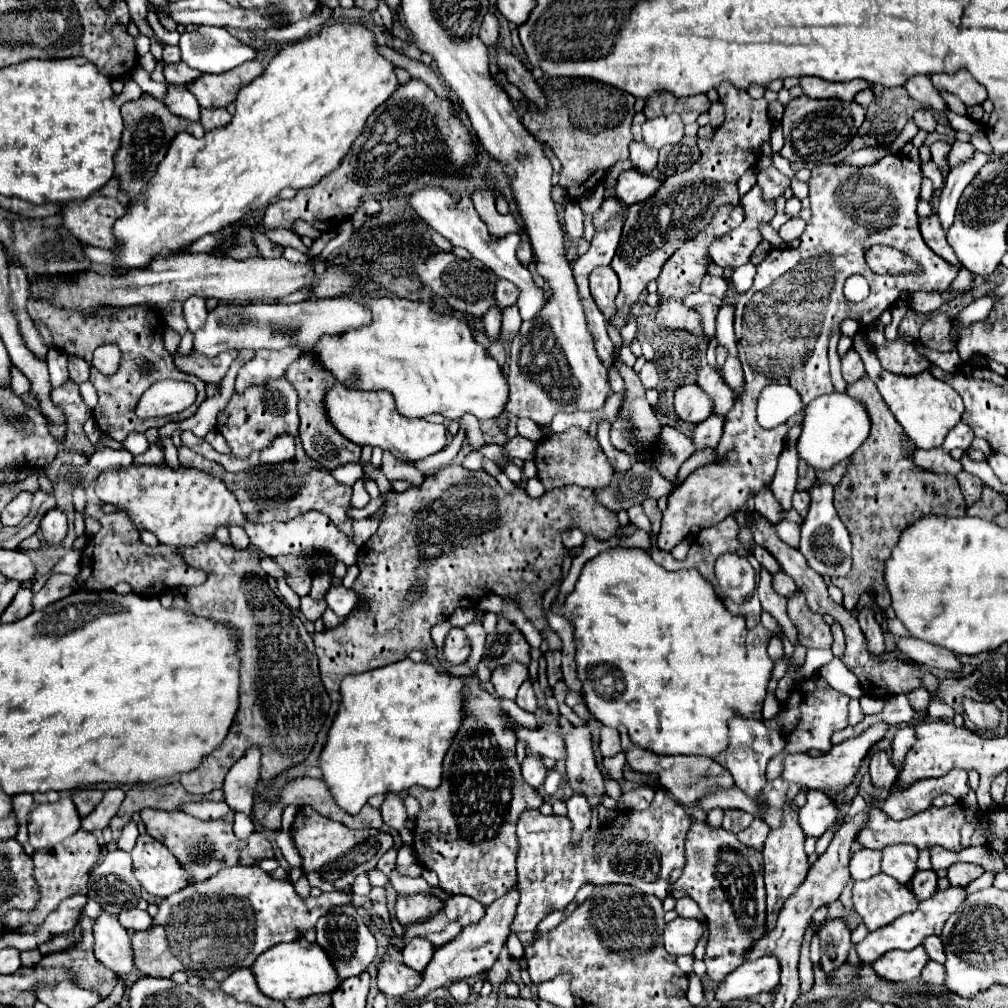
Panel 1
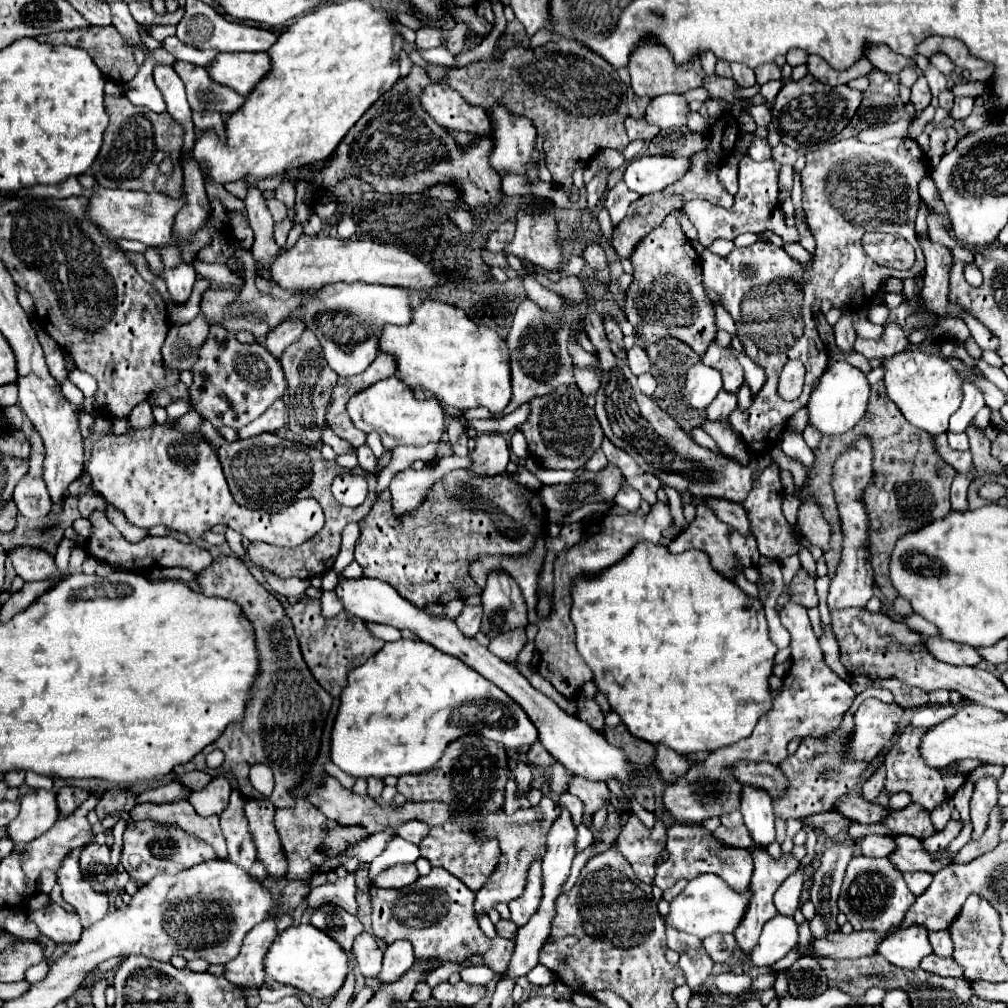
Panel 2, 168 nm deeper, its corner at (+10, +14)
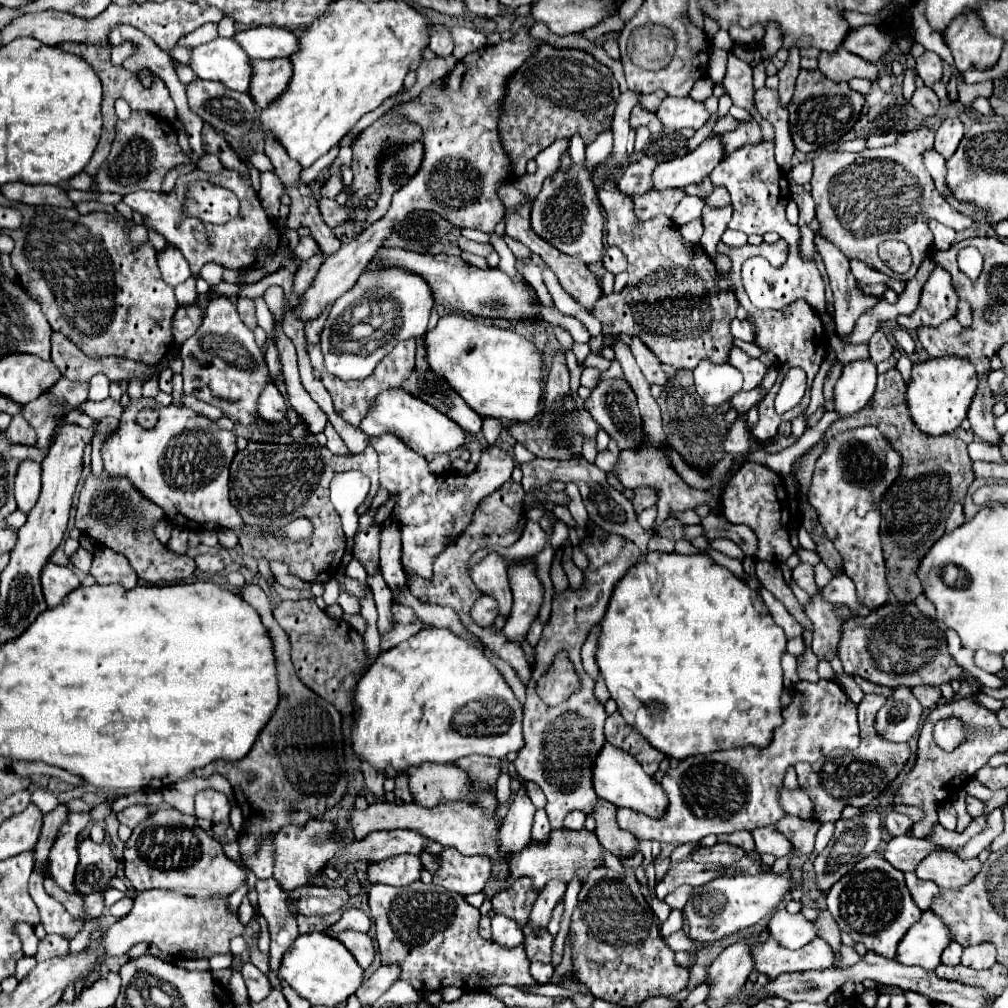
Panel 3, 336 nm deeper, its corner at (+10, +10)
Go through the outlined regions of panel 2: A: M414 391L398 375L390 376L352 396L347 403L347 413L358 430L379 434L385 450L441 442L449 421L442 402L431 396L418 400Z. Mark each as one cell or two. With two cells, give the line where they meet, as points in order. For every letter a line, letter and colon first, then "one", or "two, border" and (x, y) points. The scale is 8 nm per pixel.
A: one

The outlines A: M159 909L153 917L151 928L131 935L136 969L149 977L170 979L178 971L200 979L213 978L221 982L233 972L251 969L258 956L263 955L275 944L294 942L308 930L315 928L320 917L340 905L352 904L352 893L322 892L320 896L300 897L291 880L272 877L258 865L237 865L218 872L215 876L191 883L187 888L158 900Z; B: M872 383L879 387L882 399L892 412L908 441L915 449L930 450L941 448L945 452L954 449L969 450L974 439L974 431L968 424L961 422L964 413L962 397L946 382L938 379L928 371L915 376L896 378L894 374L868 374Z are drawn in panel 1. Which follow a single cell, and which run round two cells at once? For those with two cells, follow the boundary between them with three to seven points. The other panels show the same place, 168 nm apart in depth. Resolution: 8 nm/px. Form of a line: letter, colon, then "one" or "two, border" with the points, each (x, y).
A: one
B: two, border (960, 421), (947, 432), (939, 447)

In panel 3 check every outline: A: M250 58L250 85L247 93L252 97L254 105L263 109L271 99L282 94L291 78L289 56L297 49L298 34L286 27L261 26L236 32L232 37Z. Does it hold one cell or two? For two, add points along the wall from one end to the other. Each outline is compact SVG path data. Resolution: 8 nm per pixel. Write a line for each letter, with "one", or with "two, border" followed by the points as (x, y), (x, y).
A: two, border (288, 58), (269, 59), (250, 59)

